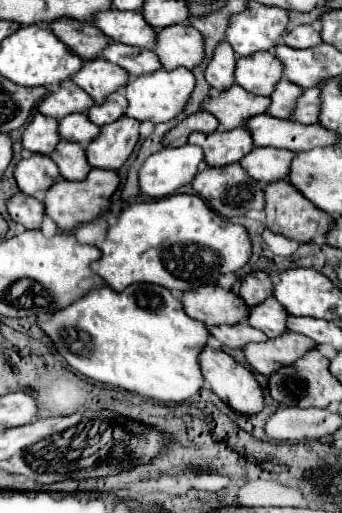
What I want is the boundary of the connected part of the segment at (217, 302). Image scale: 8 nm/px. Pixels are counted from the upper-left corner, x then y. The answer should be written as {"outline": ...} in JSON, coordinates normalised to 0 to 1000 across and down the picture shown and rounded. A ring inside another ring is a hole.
{"outline":[[[588,558],[582,565],[535,569],[535,604],[547,616],[605,632],[693,632],[722,620],[722,593],[646,558]]]}

